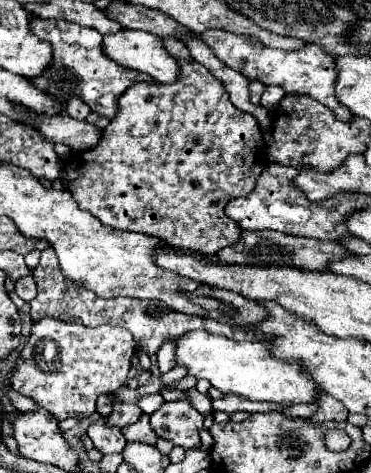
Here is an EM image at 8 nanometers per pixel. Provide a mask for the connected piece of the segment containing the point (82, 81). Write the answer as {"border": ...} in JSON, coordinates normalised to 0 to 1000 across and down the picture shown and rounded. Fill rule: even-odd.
{"border":[[[81,38],[81,68],[108,85],[129,85],[140,93],[140,135],[119,148],[119,156],[97,165],[75,165],[75,173],[102,190],[135,199],[156,216],[216,207],[243,224],[248,237],[275,241],[286,249],[307,249],[318,228],[318,207],[340,186],[350,186],[377,169],[410,173],[399,156],[318,140],[313,131],[291,127],[275,110],[275,72],[253,59],[226,59],[178,42]]]}

